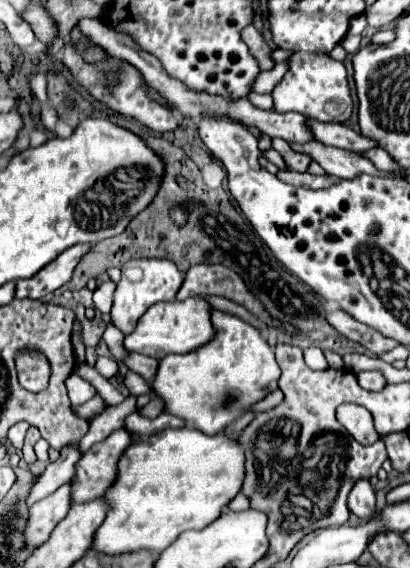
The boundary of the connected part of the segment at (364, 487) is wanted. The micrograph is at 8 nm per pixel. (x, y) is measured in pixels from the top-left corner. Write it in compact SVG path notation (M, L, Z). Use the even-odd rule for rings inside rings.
M358 480L358 484L354 484L348 496L348 508L362 520L372 520L378 514L374 488L368 480Z

